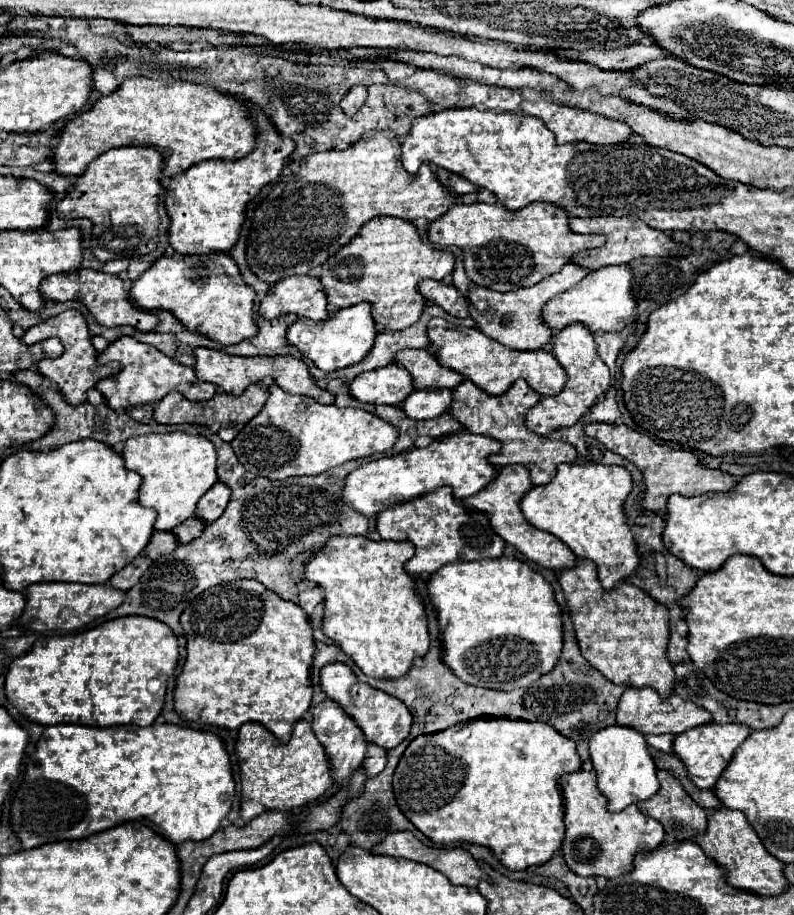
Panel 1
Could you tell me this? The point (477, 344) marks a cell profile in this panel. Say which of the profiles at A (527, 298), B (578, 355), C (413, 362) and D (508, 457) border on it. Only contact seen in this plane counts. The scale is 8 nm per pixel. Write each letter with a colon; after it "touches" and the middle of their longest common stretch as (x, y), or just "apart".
A: touches (507, 346)
B: touches (562, 369)
C: touches (445, 366)
D: touches (506, 390)

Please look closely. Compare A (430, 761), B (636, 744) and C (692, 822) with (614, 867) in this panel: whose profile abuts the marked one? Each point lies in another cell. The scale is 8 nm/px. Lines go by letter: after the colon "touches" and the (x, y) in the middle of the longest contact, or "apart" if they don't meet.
A: touches (563, 803)
B: touches (605, 796)
C: touches (652, 818)

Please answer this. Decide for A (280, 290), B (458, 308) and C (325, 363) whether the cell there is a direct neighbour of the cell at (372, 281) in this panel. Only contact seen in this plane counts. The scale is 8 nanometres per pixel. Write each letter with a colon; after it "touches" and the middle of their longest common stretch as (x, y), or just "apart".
A: touches (322, 288)
B: touches (420, 292)
C: touches (371, 311)

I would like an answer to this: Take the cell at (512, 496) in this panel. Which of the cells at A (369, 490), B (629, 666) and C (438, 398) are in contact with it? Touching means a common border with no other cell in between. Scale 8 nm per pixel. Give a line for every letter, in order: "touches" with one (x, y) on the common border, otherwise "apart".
A: touches (483, 487)
B: touches (569, 567)
C: apart

